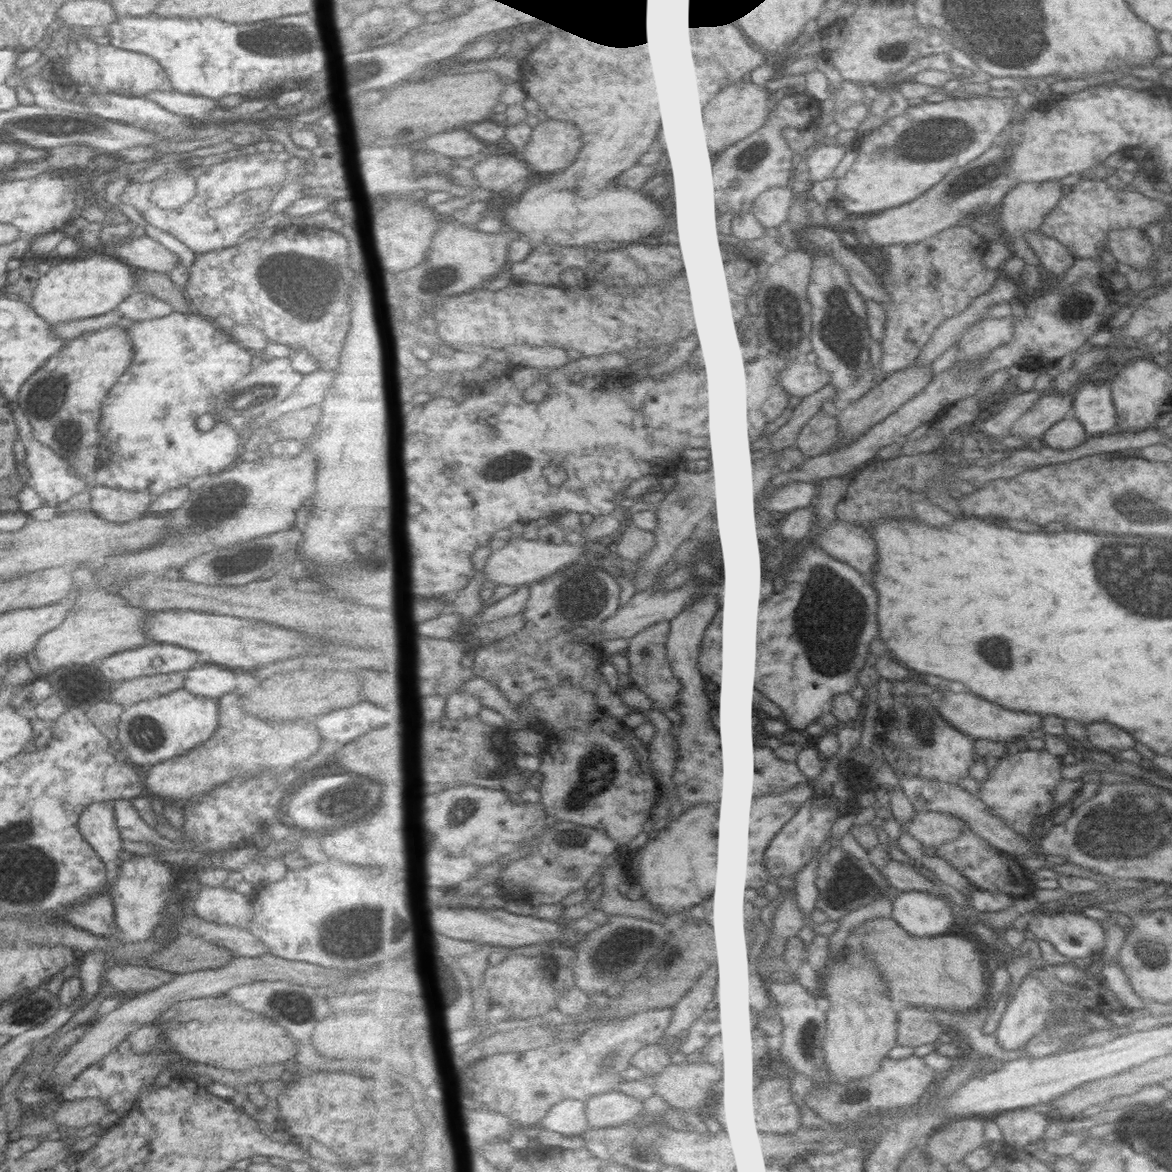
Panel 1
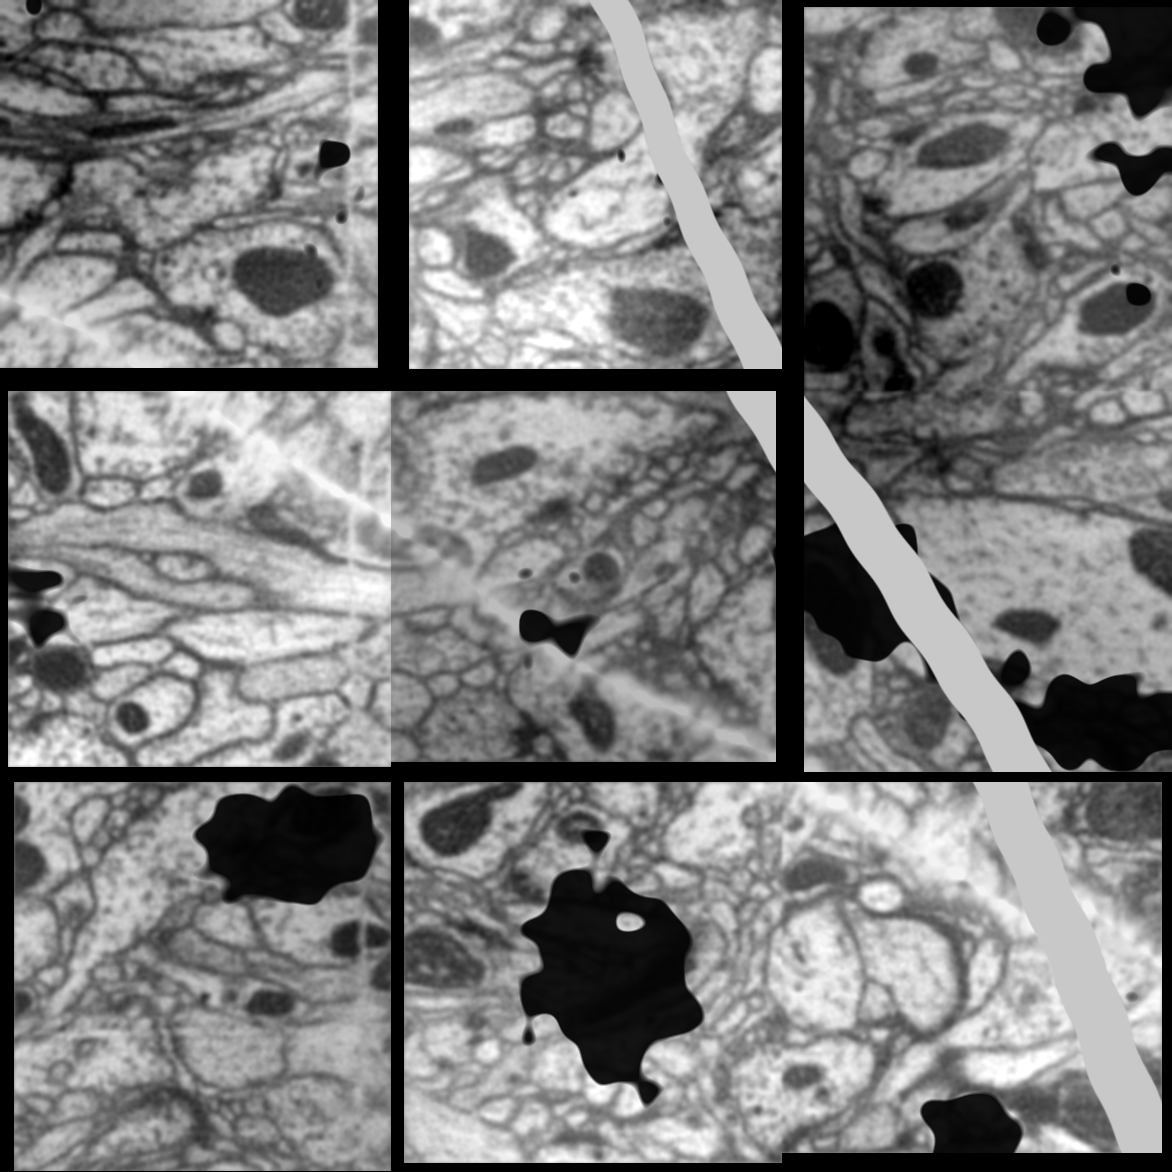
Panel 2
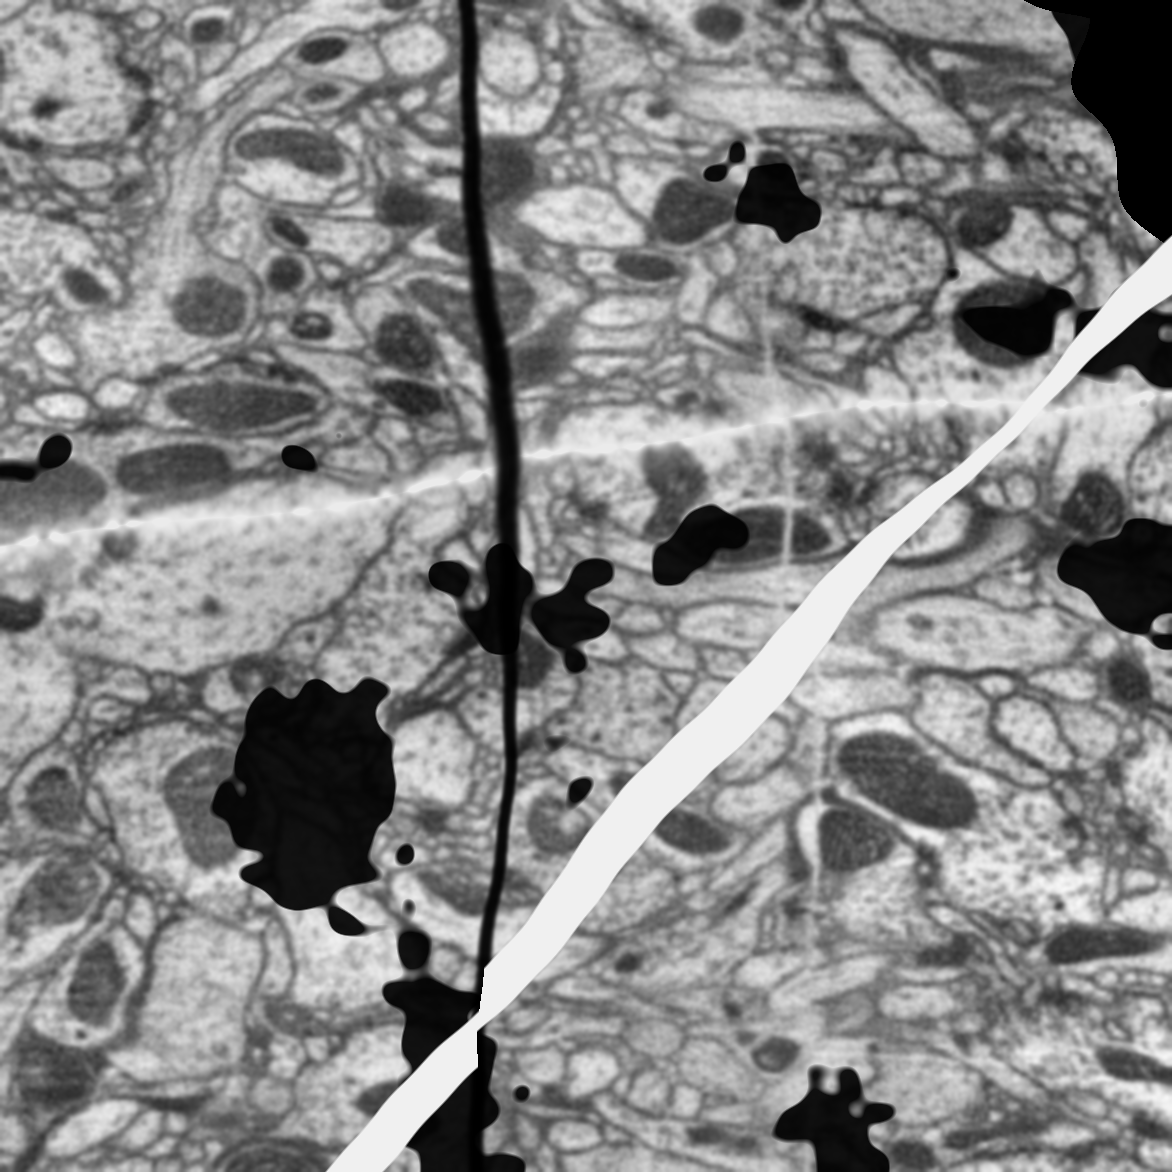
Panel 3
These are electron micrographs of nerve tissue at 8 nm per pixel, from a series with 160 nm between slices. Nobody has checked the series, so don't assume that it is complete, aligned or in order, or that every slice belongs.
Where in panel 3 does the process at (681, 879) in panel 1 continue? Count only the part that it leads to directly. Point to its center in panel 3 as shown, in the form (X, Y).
(426, 758)

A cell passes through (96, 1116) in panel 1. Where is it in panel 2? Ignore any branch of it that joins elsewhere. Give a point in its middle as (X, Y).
(73, 1105)

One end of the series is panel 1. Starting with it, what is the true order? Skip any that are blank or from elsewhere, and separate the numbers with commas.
1, 2, 3

